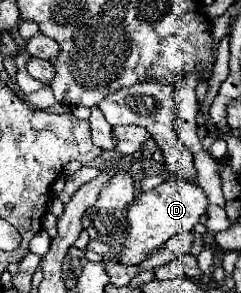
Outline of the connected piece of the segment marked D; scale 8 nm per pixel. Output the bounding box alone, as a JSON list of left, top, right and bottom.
[116,180,208,266]

